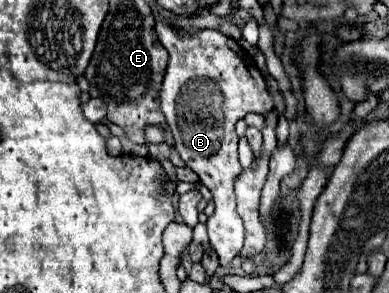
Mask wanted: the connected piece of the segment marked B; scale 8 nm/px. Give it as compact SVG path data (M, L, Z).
M156 22L155 32L169 52L169 68L159 98L173 132L173 148L213 194L215 212L207 218L209 242L219 254L219 262L227 266L243 248L243 222L235 212L233 194L233 180L241 172L235 124L249 112L271 112L273 100L253 58L233 38L219 30L179 32L164 22Z

